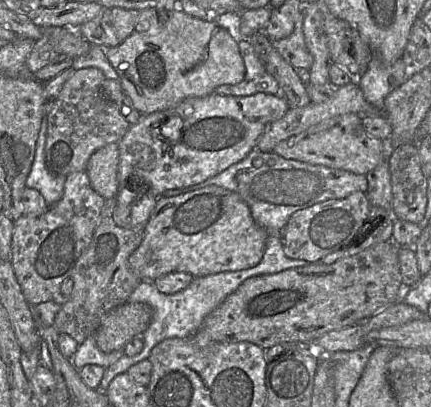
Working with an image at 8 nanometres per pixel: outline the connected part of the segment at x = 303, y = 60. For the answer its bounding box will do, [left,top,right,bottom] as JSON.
[271,16,313,72]

